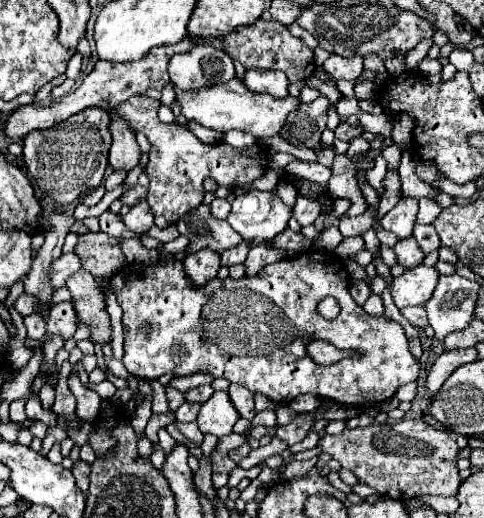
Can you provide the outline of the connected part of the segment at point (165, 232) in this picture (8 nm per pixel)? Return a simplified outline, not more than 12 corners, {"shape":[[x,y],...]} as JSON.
{"shape":[[174,224],[166,228],[154,226],[148,236],[158,238],[160,242],[170,242],[178,238]]}

